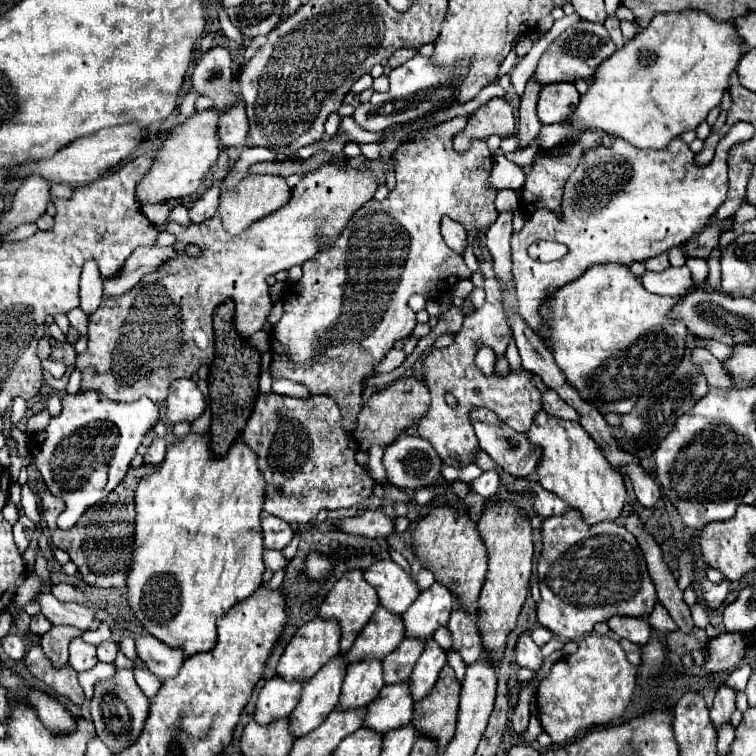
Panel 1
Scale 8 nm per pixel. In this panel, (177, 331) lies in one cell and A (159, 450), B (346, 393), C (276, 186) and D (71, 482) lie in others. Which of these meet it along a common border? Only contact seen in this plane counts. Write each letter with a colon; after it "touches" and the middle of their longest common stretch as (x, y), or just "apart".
A: apart
B: touches (339, 234)
C: touches (254, 221)
D: touches (121, 401)

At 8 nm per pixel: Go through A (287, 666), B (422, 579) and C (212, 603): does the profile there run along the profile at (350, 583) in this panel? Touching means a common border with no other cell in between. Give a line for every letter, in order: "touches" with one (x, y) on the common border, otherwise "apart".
A: touches (339, 629)
B: apart
C: apart

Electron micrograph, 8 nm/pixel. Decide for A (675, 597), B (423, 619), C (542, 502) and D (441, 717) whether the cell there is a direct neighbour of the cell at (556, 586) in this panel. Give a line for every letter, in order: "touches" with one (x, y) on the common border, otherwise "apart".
A: touches (644, 559)
B: apart
C: touches (556, 514)
D: apart

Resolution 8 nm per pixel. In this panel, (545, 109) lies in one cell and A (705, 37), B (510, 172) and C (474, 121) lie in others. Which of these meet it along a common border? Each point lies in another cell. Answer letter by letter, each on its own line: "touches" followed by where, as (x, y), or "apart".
A: touches (574, 109)
B: apart
C: apart

